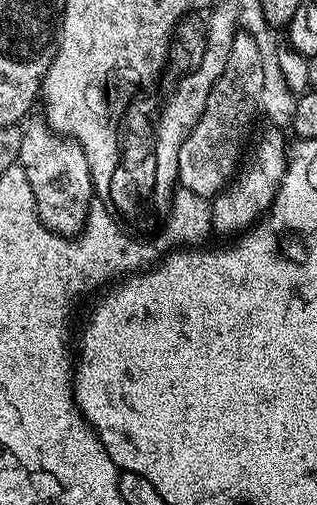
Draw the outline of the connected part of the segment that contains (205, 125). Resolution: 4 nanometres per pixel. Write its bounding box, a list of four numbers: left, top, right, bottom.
[178,33,263,199]

